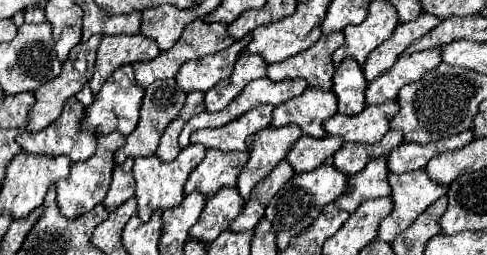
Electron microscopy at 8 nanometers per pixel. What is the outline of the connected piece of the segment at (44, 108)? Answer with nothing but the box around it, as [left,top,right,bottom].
[25,36,101,134]

